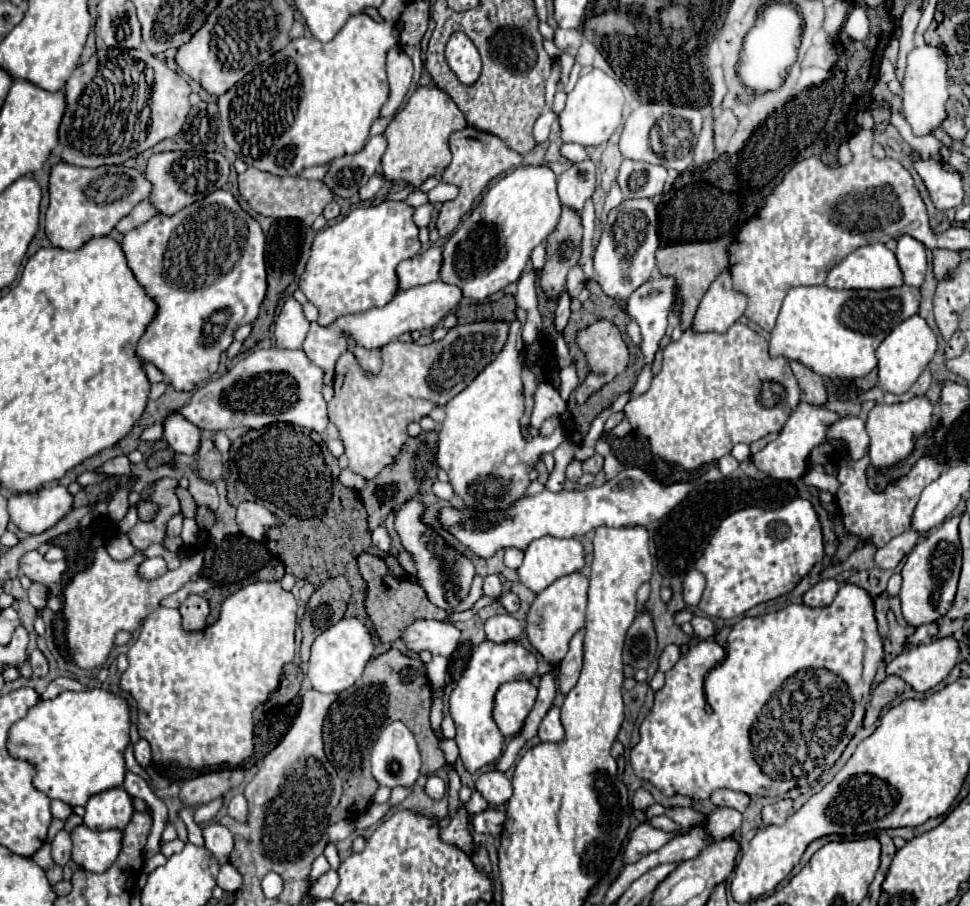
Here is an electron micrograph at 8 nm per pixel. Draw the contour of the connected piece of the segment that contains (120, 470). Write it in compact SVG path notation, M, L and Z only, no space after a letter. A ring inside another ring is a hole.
M126 456L114 458L110 462L106 462L102 468L98 468L100 472L106 472L110 476L122 476L122 474L130 474L130 460Z

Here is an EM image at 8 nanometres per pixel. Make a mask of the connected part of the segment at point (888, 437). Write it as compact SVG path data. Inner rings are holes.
M914 396L898 404L876 404L870 410L866 420L872 464L878 470L882 470L906 458L914 450L914 442L932 426L932 412L934 412L934 406L926 396Z

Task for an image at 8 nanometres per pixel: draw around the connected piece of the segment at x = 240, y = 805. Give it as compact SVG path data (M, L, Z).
M236 794L230 804L228 804L228 814L234 818L234 820L240 820L244 822L246 820L246 814L248 814L248 804L246 804L246 798L242 794Z

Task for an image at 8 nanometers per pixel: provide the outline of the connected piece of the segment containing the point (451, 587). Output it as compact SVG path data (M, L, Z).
M420 496L406 500L404 504L400 504L394 510L394 514L396 514L394 528L400 536L404 550L412 556L412 560L416 564L418 572L416 572L414 580L422 586L422 590L426 592L426 596L432 604L440 606L446 612L452 612L454 606L458 606L470 592L470 584L474 578L474 564L470 558L460 554L454 546L448 546L448 542L436 530L432 530L428 524L422 522L424 510L426 510L426 506L420 500Z

